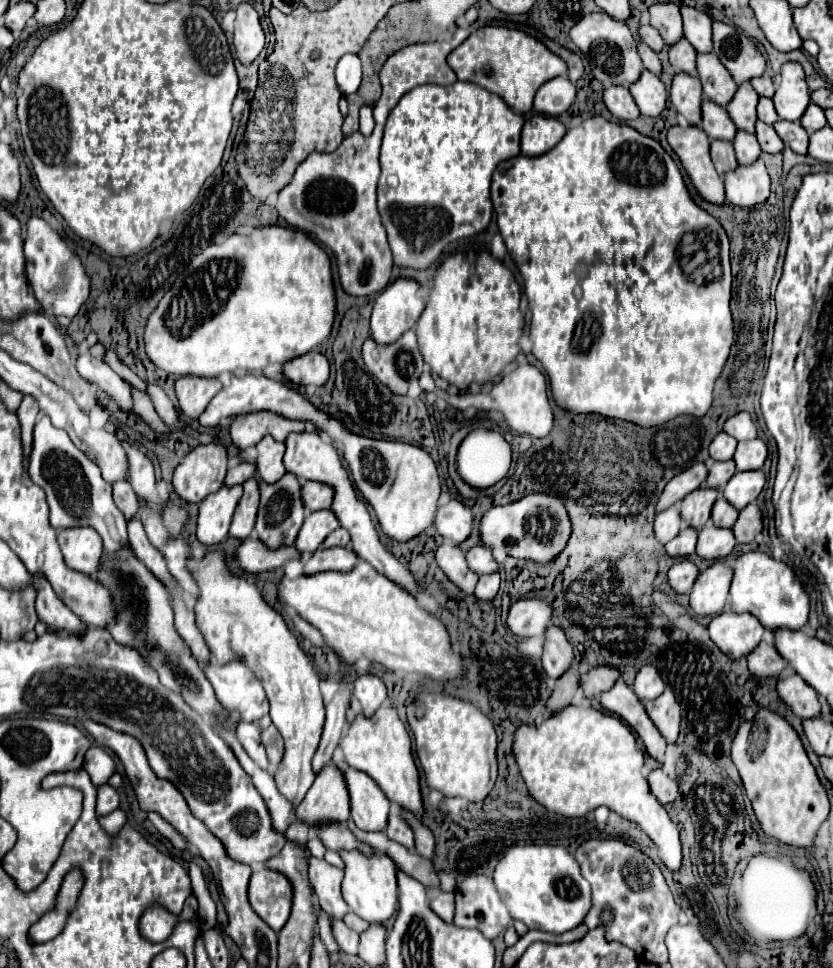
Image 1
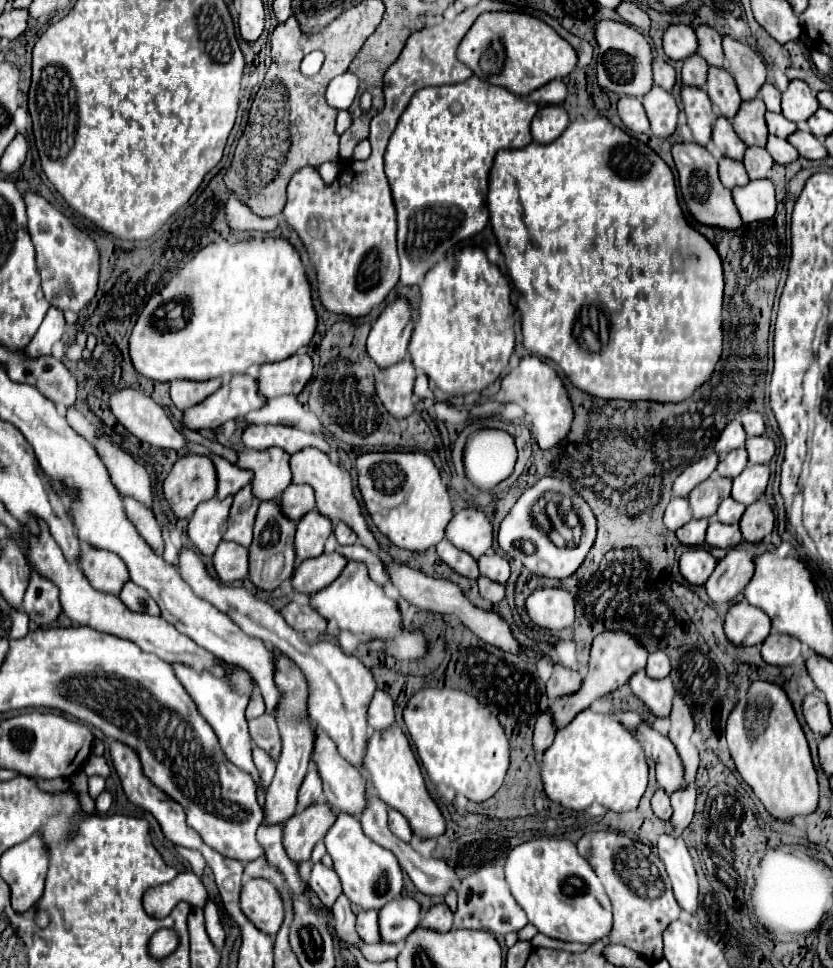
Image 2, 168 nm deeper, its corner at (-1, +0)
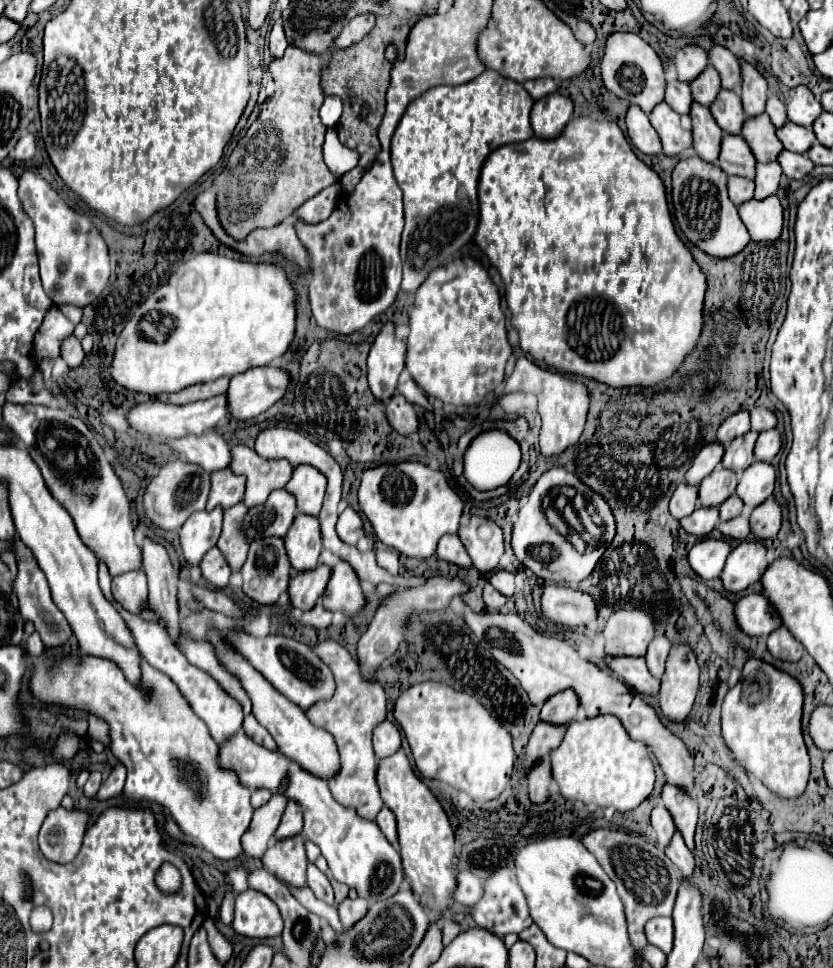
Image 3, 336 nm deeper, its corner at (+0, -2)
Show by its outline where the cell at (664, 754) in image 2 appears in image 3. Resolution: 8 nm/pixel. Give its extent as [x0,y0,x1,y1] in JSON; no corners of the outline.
[662,782,698,850]

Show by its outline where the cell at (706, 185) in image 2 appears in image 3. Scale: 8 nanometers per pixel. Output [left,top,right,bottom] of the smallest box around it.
[672,156,750,258]

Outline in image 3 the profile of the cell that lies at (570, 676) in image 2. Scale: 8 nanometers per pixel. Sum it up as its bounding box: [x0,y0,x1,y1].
[540,688,580,724]

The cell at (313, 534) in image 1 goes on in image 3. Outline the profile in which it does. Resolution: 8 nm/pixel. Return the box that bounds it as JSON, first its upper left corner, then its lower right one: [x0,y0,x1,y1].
[284,514,322,572]

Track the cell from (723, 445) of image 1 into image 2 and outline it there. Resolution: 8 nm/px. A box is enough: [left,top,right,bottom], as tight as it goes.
[715,420,745,456]

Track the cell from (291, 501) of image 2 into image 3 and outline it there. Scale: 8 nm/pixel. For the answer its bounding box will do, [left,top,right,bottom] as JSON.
[244,490,296,540]

